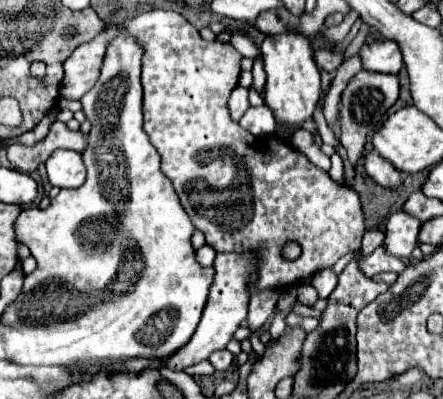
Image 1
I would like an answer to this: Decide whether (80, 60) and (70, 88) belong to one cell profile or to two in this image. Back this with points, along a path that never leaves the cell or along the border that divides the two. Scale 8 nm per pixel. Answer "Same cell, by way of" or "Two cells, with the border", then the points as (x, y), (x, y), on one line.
Same cell, by way of (77, 79)

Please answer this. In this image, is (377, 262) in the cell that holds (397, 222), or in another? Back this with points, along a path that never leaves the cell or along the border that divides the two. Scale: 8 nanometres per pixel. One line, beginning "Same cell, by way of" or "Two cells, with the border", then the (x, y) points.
Two cells, with the border (384, 242), (384, 247), (386, 247), (386, 253), (388, 253), (388, 255), (392, 255), (392, 257), (408, 261)

